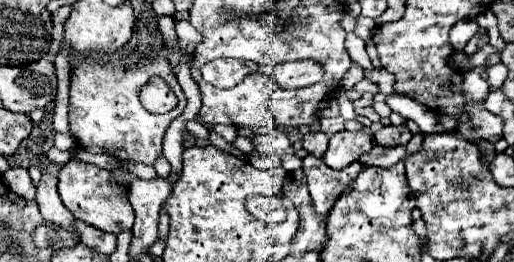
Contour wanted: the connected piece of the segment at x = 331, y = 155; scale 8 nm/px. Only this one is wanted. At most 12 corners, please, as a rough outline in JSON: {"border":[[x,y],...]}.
{"border":[[339,132],[331,136],[323,160],[343,170],[373,146],[373,134]]}

